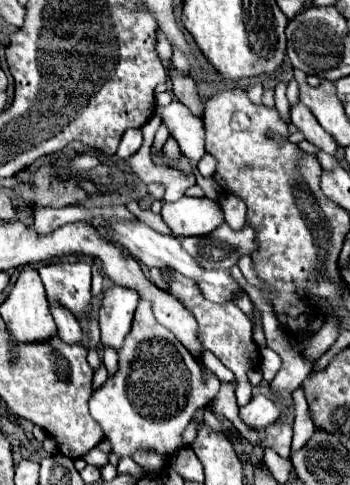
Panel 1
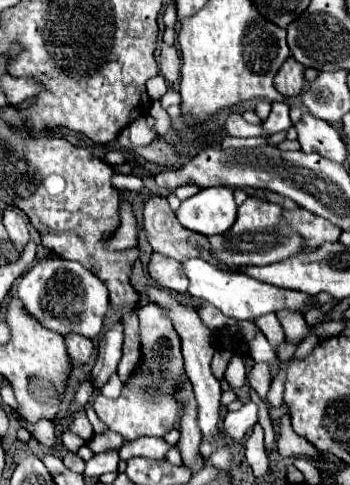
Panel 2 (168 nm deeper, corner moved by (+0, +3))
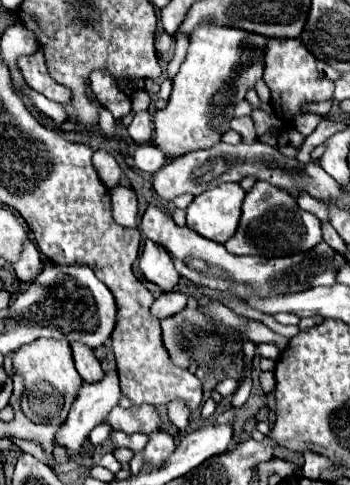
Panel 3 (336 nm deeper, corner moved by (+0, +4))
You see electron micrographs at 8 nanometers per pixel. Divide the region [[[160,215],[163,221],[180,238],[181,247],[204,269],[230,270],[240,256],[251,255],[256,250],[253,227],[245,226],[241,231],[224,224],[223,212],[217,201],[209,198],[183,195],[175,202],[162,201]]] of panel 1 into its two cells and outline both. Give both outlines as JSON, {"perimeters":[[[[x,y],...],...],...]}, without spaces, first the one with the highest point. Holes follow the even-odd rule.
{"perimeters":[[[[183,195],[175,202],[162,201],[160,215],[176,237],[204,236],[224,223],[217,201]]],[[[222,223],[210,234],[181,237],[181,247],[204,269],[230,270],[240,256],[256,250],[253,227],[233,230]]]]}

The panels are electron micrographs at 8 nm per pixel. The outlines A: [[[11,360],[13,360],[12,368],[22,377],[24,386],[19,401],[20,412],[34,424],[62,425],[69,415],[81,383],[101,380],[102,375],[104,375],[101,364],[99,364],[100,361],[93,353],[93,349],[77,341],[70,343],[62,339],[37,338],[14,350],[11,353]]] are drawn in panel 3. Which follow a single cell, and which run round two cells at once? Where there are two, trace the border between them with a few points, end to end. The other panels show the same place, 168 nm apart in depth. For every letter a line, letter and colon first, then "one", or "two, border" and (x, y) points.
A: two, border (70, 343), (73, 365), (84, 381)

